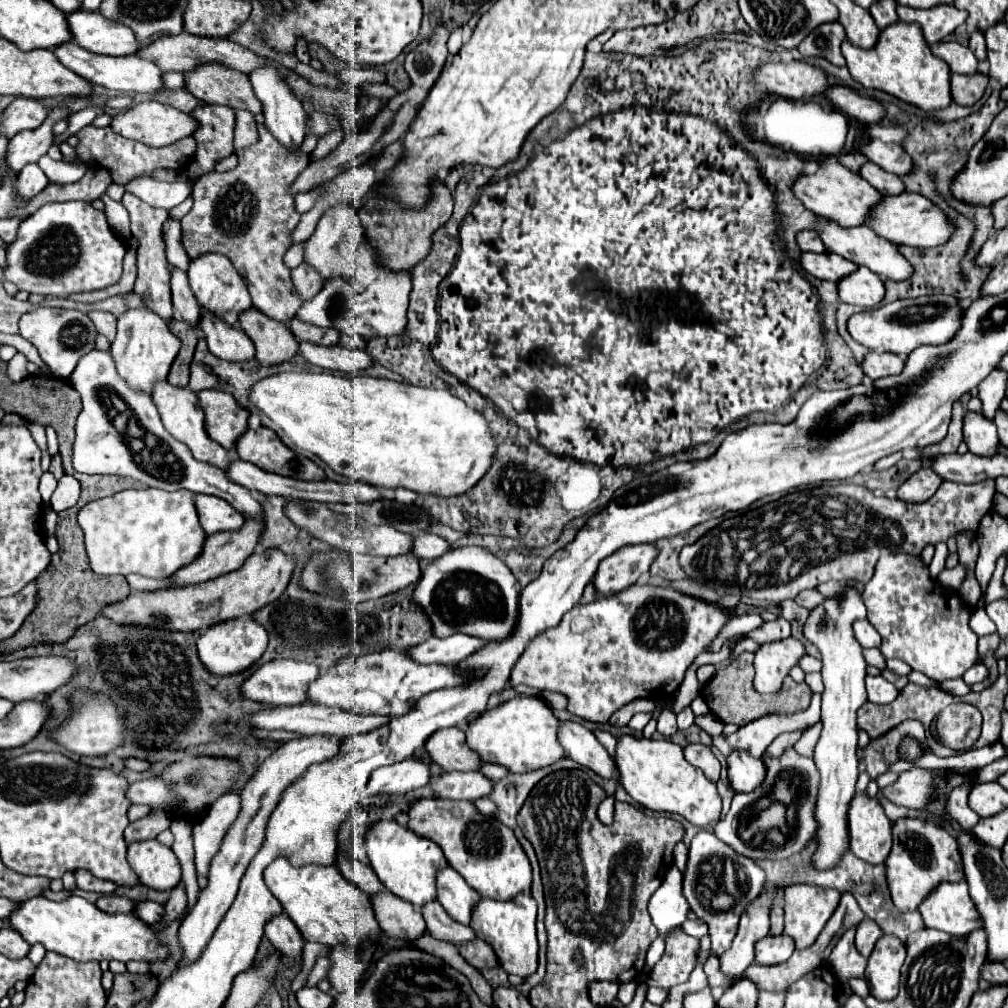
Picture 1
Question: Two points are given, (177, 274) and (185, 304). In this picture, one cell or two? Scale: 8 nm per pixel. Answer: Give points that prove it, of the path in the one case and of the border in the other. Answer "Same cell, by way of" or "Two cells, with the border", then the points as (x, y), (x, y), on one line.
Same cell, by way of (179, 299)

